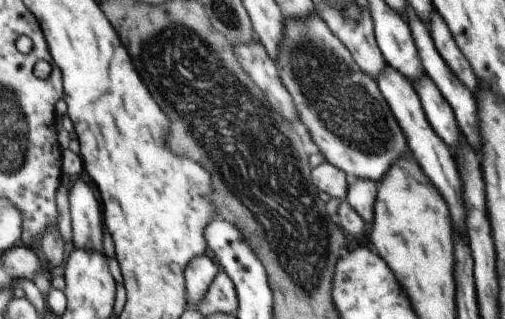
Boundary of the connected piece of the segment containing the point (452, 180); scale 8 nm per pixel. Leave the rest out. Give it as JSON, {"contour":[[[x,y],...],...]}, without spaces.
{"contour":[[[386,65],[386,71],[378,77],[377,84],[383,99],[389,104],[391,113],[409,141],[411,157],[421,165],[427,179],[431,179],[431,183],[435,183],[435,187],[439,187],[439,193],[443,195],[443,199],[447,199],[447,207],[451,207],[451,219],[455,219],[455,227],[463,229],[465,209],[463,209],[463,201],[461,201],[461,183],[459,183],[455,163],[451,159],[447,145],[443,143],[442,139],[439,139],[438,135],[435,135],[434,128],[430,126],[413,84],[406,76],[399,75],[398,71],[393,71],[389,65]]]}

